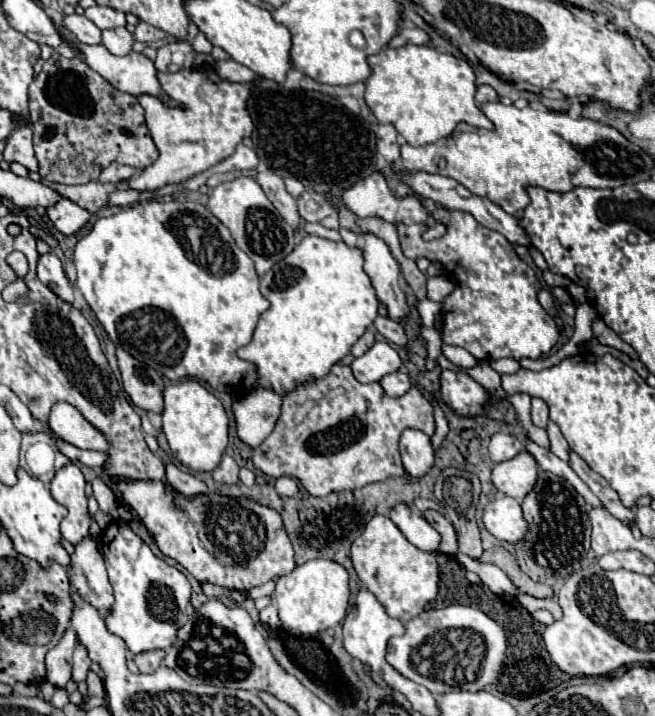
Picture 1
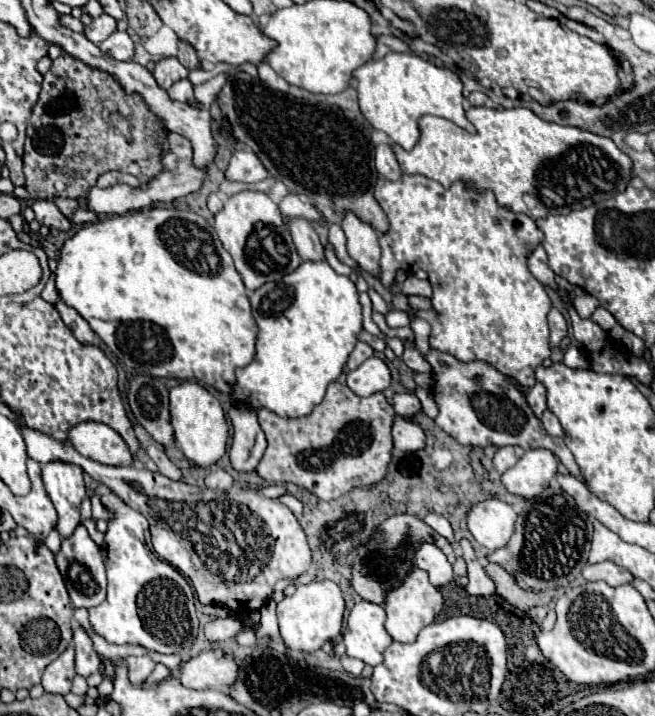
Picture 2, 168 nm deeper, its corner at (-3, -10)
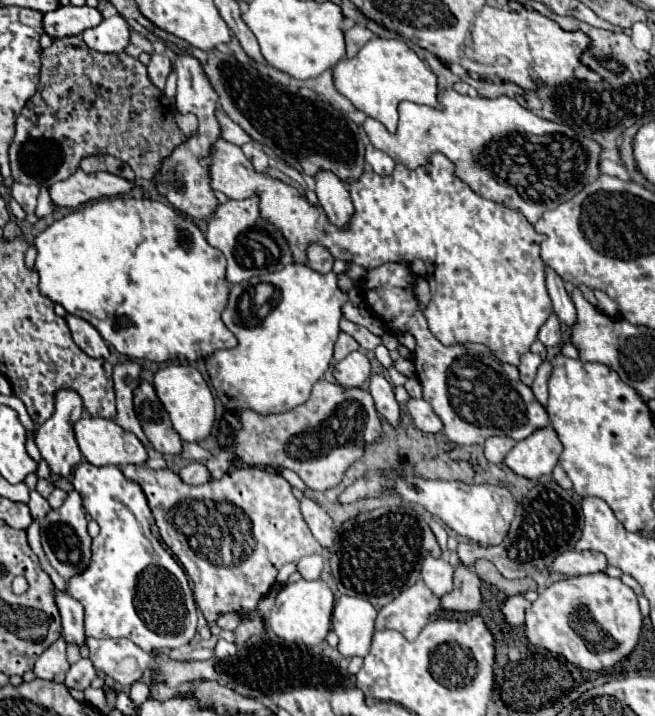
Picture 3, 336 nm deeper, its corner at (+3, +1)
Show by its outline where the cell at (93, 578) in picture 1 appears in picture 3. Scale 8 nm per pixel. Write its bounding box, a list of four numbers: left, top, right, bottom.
[40,490,92,578]

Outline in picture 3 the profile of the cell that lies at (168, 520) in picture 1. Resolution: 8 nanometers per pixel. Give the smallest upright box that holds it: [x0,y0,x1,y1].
[122,464,322,648]

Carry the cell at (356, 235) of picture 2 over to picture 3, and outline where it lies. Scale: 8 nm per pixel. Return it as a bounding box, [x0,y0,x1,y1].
[316,170,354,228]

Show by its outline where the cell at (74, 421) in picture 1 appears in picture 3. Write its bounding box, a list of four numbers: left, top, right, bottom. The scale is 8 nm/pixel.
[74,414,148,466]

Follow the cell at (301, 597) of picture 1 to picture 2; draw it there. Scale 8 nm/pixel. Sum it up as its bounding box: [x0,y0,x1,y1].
[278,581,344,651]

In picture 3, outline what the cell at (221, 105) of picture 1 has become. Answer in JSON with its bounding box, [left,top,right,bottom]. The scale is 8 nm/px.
[48,170,134,208]

